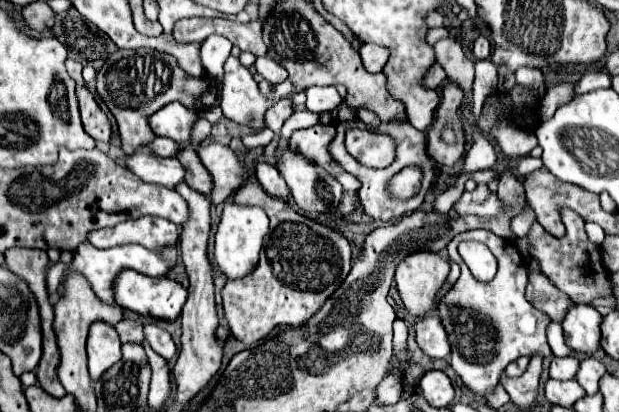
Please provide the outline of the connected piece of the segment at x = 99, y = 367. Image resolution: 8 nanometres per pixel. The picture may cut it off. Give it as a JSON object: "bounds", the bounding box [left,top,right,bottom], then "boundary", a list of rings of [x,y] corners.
{"bounds":[87,322,121,380],"boundary":[[[95,322],[87,338],[87,356],[89,356],[89,374],[91,380],[99,380],[105,370],[121,360],[121,342],[113,326],[105,322]]]}

